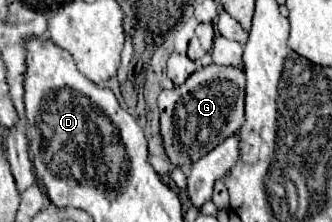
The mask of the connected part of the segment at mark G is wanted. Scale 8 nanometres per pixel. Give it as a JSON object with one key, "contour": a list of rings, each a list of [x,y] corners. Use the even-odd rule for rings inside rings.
{"contour":[[[208,65],[192,73],[182,85],[164,89],[158,97],[160,133],[164,151],[174,167],[196,163],[208,151],[218,147],[226,137],[244,123],[244,71],[242,67]]]}

